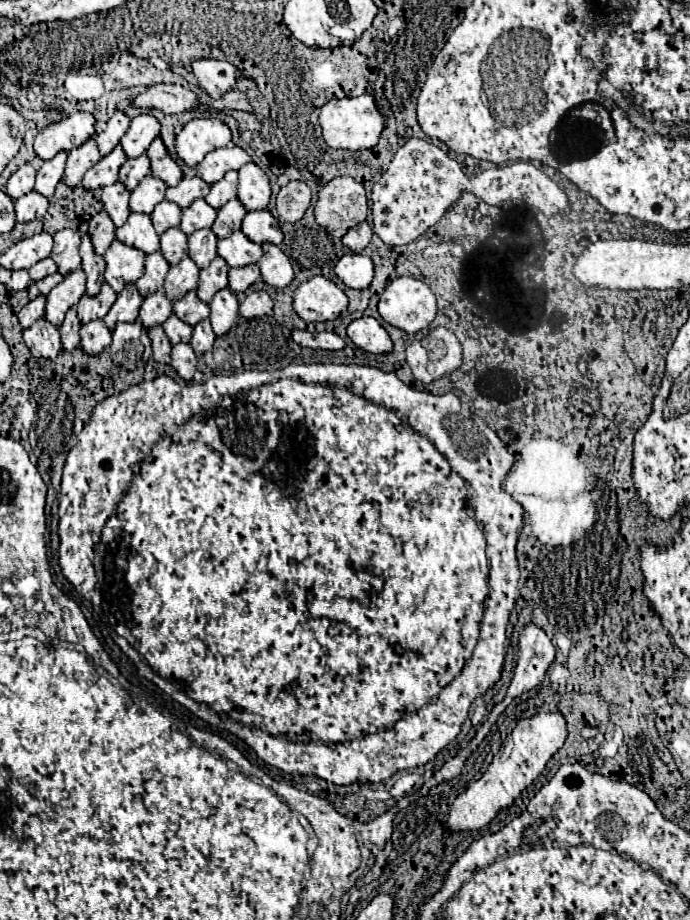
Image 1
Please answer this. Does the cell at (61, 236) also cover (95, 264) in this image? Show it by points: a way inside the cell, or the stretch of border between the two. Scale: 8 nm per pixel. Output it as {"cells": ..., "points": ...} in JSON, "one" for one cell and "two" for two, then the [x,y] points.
{"cells":"two","points":[[81,236],[79,253],[82,259],[82,268]]}

